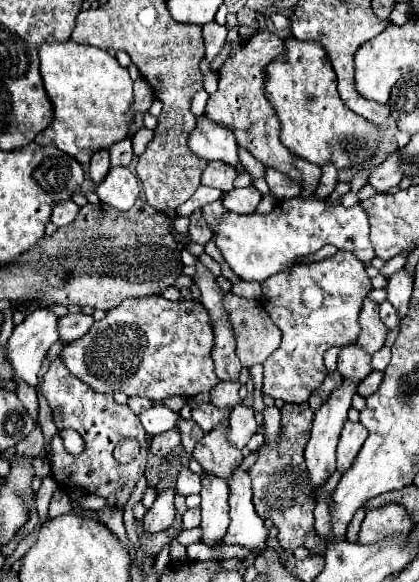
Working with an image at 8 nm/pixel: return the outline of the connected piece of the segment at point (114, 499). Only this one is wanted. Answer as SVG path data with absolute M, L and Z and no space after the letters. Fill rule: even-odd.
M57 357L49 365L49 371L43 375L41 393L51 405L53 421L57 429L59 431L75 429L85 439L85 451L81 455L67 453L59 433L51 439L51 477L63 489L83 489L87 493L107 499L109 507L125 509L137 481L145 473L145 463L147 463L147 437L143 425L139 423L139 417L127 405L115 403L113 395L95 393L91 391L89 385L83 385L77 377L69 373L61 357ZM125 437L137 439L141 443L141 453L131 463L121 465L115 461L113 449Z

